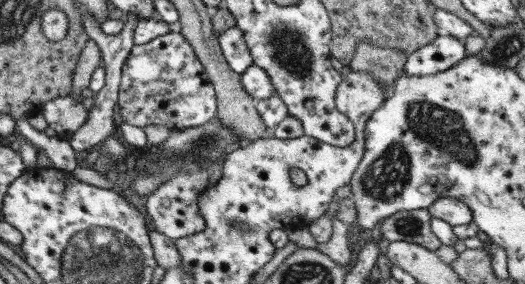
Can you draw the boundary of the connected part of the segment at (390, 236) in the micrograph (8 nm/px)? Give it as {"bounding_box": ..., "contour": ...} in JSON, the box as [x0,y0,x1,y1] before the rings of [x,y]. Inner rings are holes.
{"bounding_box":[380,209,442,251],"contour":[[[428,209],[401,210],[381,222],[380,234],[388,242],[406,241],[436,251],[442,244],[431,231],[431,217]]]}

